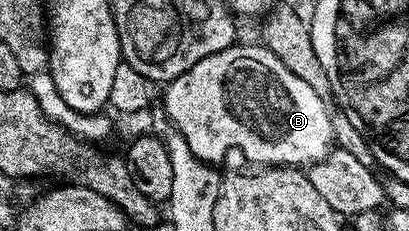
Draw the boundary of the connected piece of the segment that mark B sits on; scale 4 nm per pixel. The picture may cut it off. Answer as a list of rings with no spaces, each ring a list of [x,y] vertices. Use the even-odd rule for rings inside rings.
[[[234,44],[223,48],[223,52],[215,52],[211,56],[203,56],[199,64],[191,64],[187,72],[183,72],[177,78],[173,78],[164,87],[165,90],[165,114],[164,117],[185,137],[191,152],[201,162],[218,164],[228,156],[229,150],[241,150],[241,154],[252,165],[257,168],[268,168],[271,166],[296,166],[298,168],[308,168],[315,162],[322,162],[325,157],[334,149],[335,141],[331,128],[331,116],[329,115],[330,107],[319,98],[314,88],[311,88],[306,81],[301,80],[295,72],[291,72],[287,65],[279,56],[268,50],[265,45],[256,44],[256,46],[241,46]]]

